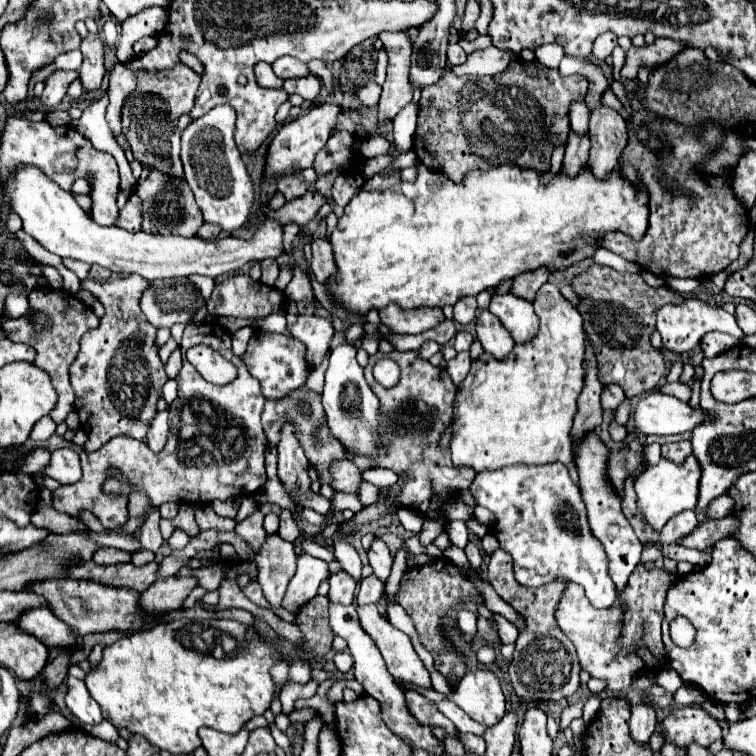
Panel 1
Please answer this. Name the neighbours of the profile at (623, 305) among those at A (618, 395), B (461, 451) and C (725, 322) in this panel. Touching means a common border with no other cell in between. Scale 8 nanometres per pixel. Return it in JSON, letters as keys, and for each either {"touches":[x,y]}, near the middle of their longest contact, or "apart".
{"A":{"touches":[619,386]},"B":{"touches":[582,323]},"C":{"touches":[660,308]}}

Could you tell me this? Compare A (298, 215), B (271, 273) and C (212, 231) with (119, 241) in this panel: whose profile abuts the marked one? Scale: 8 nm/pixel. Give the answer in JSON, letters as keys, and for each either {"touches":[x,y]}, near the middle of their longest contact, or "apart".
{"A":{"touches":[276,219]},"B":{"touches":[267,259]},"C":{"touches":[208,239]}}

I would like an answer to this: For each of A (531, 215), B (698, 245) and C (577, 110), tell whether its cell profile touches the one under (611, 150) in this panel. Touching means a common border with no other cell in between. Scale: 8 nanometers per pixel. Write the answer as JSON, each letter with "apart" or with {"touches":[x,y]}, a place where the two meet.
{"A":{"touches":[598,176]},"B":{"touches":[627,142]},"C":{"touches":[588,120]}}

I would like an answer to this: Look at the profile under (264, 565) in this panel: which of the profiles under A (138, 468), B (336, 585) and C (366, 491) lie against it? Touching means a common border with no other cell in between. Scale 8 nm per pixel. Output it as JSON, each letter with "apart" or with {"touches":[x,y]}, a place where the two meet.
{"A":"apart","B":"apart","C":"apart"}

